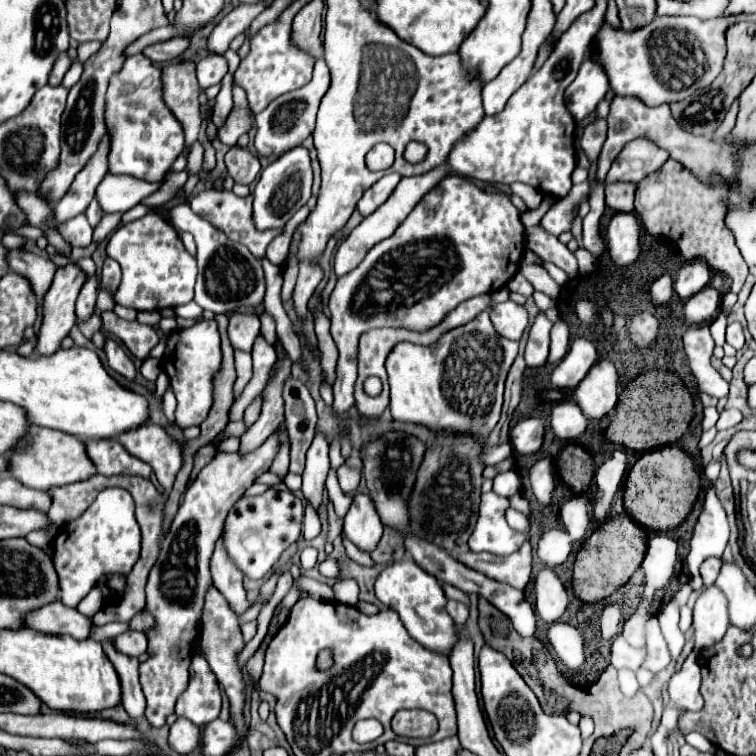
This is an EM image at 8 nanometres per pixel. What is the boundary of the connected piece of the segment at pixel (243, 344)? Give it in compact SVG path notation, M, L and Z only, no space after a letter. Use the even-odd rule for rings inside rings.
M241 311L229 315L229 339L235 349L251 351L257 335L259 335L259 317L255 311Z

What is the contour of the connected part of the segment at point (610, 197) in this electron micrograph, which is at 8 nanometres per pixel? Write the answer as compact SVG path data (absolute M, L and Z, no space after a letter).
M633 183L605 185L607 207L611 207L617 213L633 213L633 195L635 195Z

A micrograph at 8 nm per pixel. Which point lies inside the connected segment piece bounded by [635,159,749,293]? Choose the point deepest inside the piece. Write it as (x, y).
(693, 216)

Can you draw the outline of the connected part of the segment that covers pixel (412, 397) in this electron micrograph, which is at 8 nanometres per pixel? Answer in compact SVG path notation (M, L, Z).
M489 311L463 327L447 331L429 347L399 343L387 357L393 421L431 429L435 435L471 435L485 439L497 425L503 405L503 383L517 357L517 341L501 337L489 321Z

